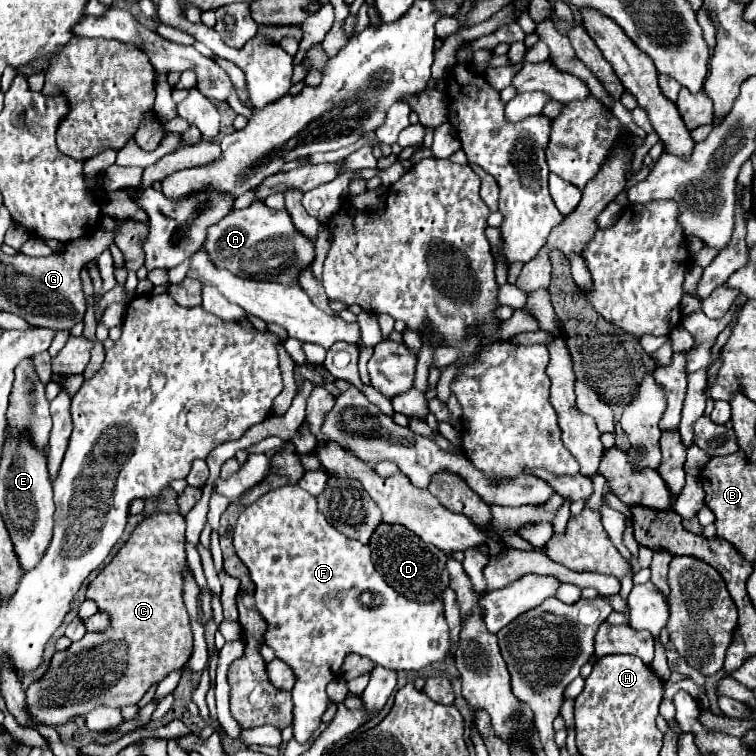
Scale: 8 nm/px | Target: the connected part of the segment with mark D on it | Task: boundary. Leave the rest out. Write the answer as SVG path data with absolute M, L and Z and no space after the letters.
M379 524L369 542L373 564L383 580L401 596L417 602L443 600L439 598L445 588L449 588L449 572L447 572L447 554L433 544L423 544L419 536L407 532L407 528L399 528L399 524Z

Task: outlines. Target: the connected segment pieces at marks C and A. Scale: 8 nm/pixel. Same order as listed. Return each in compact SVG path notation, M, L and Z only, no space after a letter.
M155 512L139 522L113 560L87 586L87 600L93 600L99 612L109 614L109 626L101 632L87 632L65 652L55 652L45 676L39 682L33 682L27 690L27 706L35 720L57 728L69 718L75 718L77 714L85 716L85 712L91 712L97 706L123 708L137 704L153 684L159 684L167 674L187 664L193 648L193 634L183 604L181 568L187 564L183 542L185 518L179 514Z
M255 202L249 208L227 214L219 224L209 226L207 238L205 238L205 252L209 254L211 262L217 268L225 268L239 278L259 278L259 280L281 282L281 284L295 284L299 272L307 268L315 256L313 242L301 236L301 232L295 232L295 226L291 224L287 210L271 210L265 204L255 204Z

